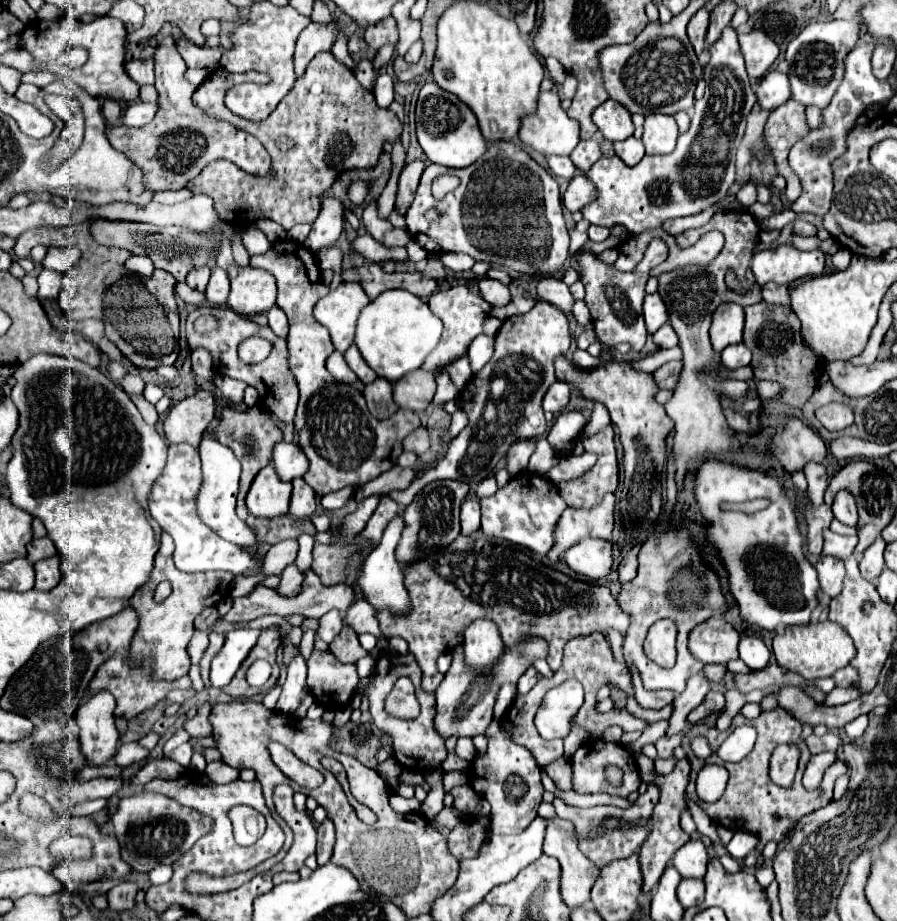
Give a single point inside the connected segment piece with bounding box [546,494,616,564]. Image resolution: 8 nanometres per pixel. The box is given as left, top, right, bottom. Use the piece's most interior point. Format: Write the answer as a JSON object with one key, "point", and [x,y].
{"point":[574,525]}

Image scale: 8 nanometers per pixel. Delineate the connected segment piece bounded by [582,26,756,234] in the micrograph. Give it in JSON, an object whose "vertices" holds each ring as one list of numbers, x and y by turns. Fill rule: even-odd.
{"vertices":[[732,26,724,28,720,40,710,46,710,62,704,66,704,80,706,80,706,92,702,100,694,106,694,118,690,124,690,130,686,134,680,134,678,146,674,152,666,156,644,156,636,166,626,166,618,156,612,158,600,158,588,172,586,178,590,178,598,188,598,198,582,208,582,214,590,224,612,228,616,224,622,224,632,234,640,234,650,228,662,226,668,218,680,218,680,216,694,216,696,212,702,212,704,208,710,208,712,204,718,204,728,196,728,188,734,184,734,158,738,144,744,136,746,116,756,104,756,94,750,88,750,80,744,68,744,58,738,46,736,30]]}

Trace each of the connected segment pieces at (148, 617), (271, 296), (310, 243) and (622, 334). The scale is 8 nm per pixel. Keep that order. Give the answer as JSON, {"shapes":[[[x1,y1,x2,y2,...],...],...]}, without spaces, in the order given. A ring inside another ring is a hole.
{"shapes":[[[164,532,160,550,156,552,154,560,154,570,150,580,136,590,136,594,130,600,130,606,138,612,138,630,130,642,128,650,128,664,130,666,140,666,146,658,152,658,152,680,160,682,174,682,180,676,188,674,190,668,190,658,186,654,186,646,192,638,194,632,194,618,210,606,216,606,220,600,224,600,230,592,230,582,232,582,232,572,200,572,200,574,184,574,180,572,174,562,172,562,172,552,174,552,174,542,172,538],[168,580,172,584,172,594,164,602,154,602,152,594,154,588,162,582]],[[230,246,220,248,216,264,224,268,230,276,232,290,228,298,228,306,244,316,264,314,272,304,276,304,276,278,266,270,242,268,234,262]],[[322,196,320,214,318,214,316,222,312,224,310,236,304,240,304,246,312,252,318,252,320,248,326,248,326,246,334,246,334,242,338,240,338,236,342,232,342,224,344,224,342,202,336,198,330,198,330,196]],[[654,240,646,254,644,260,632,270,632,272,620,272,616,270,612,264,604,264,600,262,600,258,594,252,580,252,576,254,578,258,578,266,580,266,580,280,586,286,586,304,590,308,592,314,592,322,594,322,594,330,598,334,598,340,610,348,614,348,620,342,628,342,632,344,632,348,636,352,642,350,644,342,646,342,646,326,644,326,644,318,642,318,642,300,646,296,646,282,648,282,648,274,654,266,658,266,660,262,664,262,668,256,668,248,662,240]]]}

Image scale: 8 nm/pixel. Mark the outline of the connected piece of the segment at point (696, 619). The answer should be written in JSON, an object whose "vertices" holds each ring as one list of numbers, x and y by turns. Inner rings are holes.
{"vertices":[[676,528,676,530,664,530,654,532,644,542,640,554,638,554,638,574,632,582,622,586,622,592,618,594,618,604,628,612,630,626,624,638,624,660,626,664,632,664,638,668,640,678,644,680,646,690,672,690,680,694,686,688,686,680,702,670,702,662,698,662,690,650,688,650,688,634,694,626,700,622,724,614,728,610,728,602,724,598,720,580,716,572,712,572,706,562,702,560,700,548,692,542,690,528],[662,618,672,618,678,628,676,638,676,650,678,658,672,670,660,668,654,662,650,662,642,650,642,642,646,638,648,628]]}

